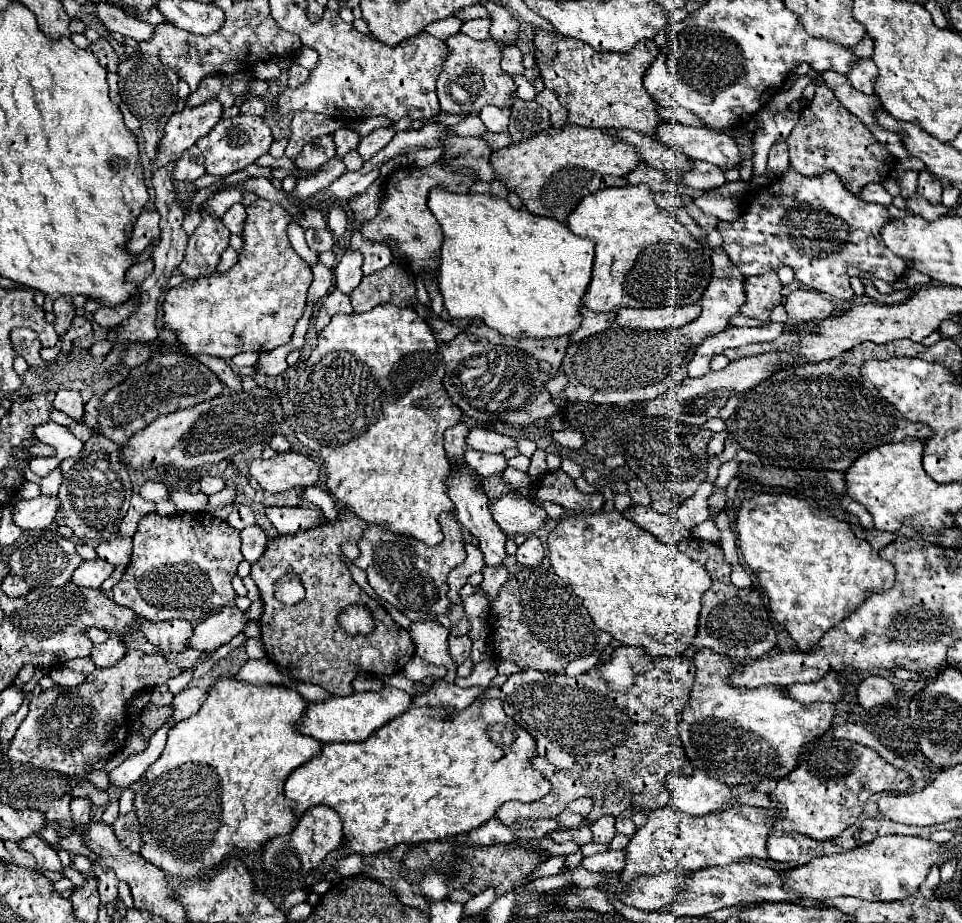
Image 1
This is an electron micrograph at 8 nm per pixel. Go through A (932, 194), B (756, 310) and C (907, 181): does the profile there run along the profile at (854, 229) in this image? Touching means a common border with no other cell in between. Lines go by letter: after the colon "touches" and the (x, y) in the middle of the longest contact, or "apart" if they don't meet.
A: apart
B: touches (761, 274)
C: apart

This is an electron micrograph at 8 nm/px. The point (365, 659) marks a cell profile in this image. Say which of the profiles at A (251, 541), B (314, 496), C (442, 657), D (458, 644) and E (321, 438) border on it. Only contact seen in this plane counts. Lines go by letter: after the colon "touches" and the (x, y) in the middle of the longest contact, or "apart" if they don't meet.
A: touches (263, 552)
B: touches (335, 522)
C: touches (412, 641)
D: apart
E: touches (361, 518)

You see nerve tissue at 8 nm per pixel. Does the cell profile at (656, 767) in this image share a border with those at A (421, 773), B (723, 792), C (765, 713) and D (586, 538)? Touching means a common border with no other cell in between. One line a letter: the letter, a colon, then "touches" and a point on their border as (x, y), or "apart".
A: touches (529, 760)
B: touches (676, 774)
C: touches (681, 716)
D: touches (651, 654)

